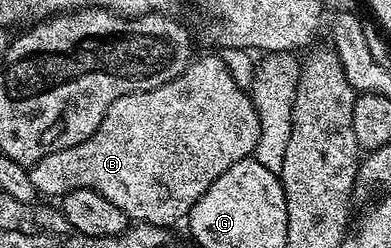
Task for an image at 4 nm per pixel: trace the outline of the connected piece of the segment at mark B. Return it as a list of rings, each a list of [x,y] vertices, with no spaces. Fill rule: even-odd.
[[[207,54],[204,58],[196,57],[181,76],[157,88],[113,100],[109,112],[105,112],[97,132],[93,132],[89,140],[49,152],[49,156],[33,163],[29,171],[39,196],[62,196],[77,188],[89,188],[105,196],[109,204],[121,208],[132,223],[144,222],[171,228],[174,222],[182,223],[186,219],[193,204],[201,200],[205,188],[209,188],[209,184],[213,184],[225,168],[233,168],[237,160],[254,155],[258,139],[259,121],[250,93],[239,87],[225,59]]]

